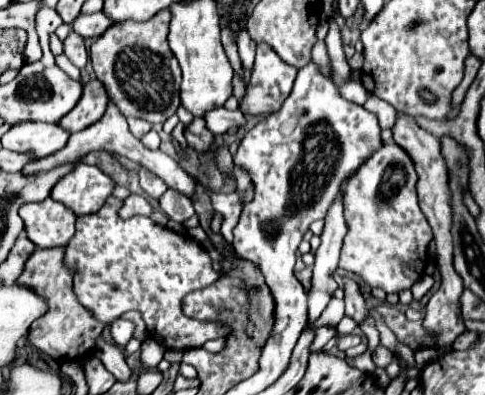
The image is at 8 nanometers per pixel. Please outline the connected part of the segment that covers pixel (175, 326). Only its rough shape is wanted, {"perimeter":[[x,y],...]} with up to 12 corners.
{"perimeter":[[121,200],[77,218],[63,264],[99,322],[139,310],[165,350],[231,334],[181,300],[223,278],[203,244]]}

